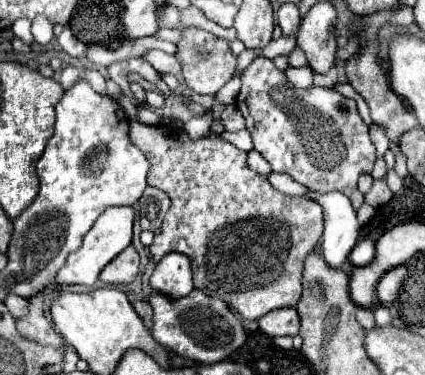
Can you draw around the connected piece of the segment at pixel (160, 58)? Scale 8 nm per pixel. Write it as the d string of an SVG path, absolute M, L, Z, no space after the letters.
M147 49L147 51L143 53L143 59L145 59L147 63L151 63L153 69L157 69L159 73L173 73L179 81L183 81L183 79L181 79L181 67L179 67L175 55L163 53L163 51L159 51L159 49Z

